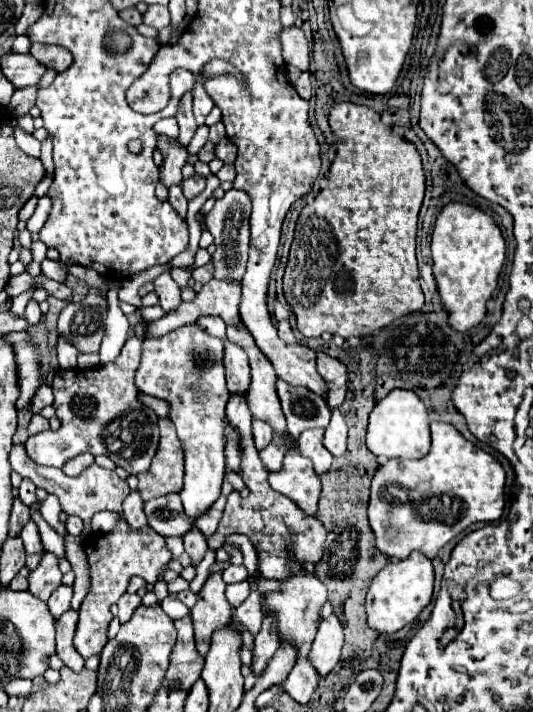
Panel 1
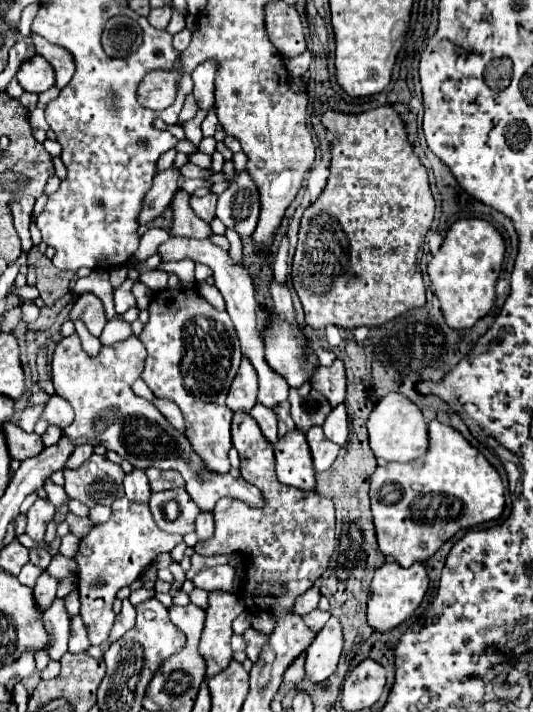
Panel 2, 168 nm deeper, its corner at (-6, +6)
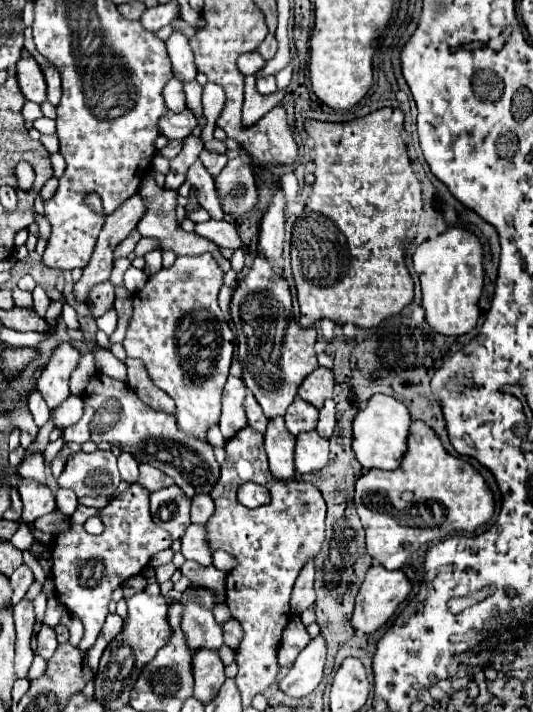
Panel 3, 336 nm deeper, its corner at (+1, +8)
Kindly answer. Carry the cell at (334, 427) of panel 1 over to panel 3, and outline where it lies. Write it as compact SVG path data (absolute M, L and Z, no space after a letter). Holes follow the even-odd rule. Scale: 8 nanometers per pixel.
M328 399L328 401L324 403L324 407L320 409L320 417L318 417L316 431L318 431L318 435L322 435L324 439L330 439L330 437L332 437L332 431L334 431L334 425L336 425L336 409L334 409L334 401Z

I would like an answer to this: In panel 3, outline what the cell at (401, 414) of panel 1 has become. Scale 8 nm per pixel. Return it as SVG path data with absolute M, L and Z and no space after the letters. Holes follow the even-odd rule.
M372 395L368 405L358 411L352 423L352 451L362 469L396 469L406 451L410 423L412 417L404 403L388 395Z

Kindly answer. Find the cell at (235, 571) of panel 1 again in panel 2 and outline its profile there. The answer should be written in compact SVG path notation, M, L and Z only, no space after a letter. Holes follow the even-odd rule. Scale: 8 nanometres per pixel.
M227 563L227 565L217 565L217 567L207 567L203 571L199 571L193 579L195 587L201 587L205 591L231 591L233 585L233 577L235 577L235 569Z

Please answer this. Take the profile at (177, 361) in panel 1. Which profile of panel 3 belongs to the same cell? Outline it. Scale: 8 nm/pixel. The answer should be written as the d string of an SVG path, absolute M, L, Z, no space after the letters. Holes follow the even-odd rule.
M202 253L196 257L178 257L172 267L160 269L148 279L144 289L134 293L132 317L128 323L124 349L128 357L140 357L148 367L152 381L166 391L176 403L176 423L178 427L200 439L206 439L210 425L218 423L220 417L220 397L224 383L228 379L228 369L234 355L234 333L230 331L224 315L218 307L218 291L224 285L224 271L212 253Z

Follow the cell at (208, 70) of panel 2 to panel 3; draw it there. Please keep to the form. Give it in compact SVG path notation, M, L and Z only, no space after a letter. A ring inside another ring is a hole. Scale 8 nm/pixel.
M174 29L174 33L166 39L166 51L170 55L172 71L178 81L192 81L196 79L196 65L194 65L194 53L188 45L188 37Z

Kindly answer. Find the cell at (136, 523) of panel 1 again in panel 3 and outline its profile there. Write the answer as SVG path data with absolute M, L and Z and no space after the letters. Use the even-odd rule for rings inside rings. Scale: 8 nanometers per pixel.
M126 451L120 453L118 469L120 469L120 475L122 475L124 481L136 483L136 479L138 479L138 461L130 453L126 453Z

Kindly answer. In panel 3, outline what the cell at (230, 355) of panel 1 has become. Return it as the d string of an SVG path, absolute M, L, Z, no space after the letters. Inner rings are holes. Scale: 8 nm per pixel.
M228 377L224 393L222 393L222 415L220 415L220 431L224 441L230 441L236 437L240 429L244 429L248 423L244 419L244 407L242 401L246 397L246 385L240 377Z

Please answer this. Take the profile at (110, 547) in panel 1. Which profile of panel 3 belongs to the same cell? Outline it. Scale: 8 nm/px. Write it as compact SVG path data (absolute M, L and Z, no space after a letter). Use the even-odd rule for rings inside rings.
M138 483L130 485L128 491L112 499L102 511L94 507L78 505L74 515L70 517L70 529L60 531L52 543L52 577L56 585L56 595L62 605L68 607L74 615L78 615L84 623L84 637L78 643L78 649L86 653L94 643L108 615L110 595L116 587L120 587L126 579L138 575L146 569L150 557L158 551L164 551L172 545L172 537L168 531L154 525L150 515L148 491ZM100 515L104 523L102 535L90 535L84 531L84 523L88 517Z

